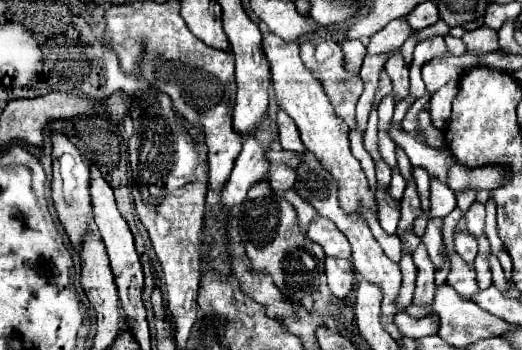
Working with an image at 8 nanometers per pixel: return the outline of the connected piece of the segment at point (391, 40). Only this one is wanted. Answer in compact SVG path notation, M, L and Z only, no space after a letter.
M396 19L388 23L380 33L372 35L368 43L368 53L392 53L402 47L402 43L412 35L412 27L406 19Z

